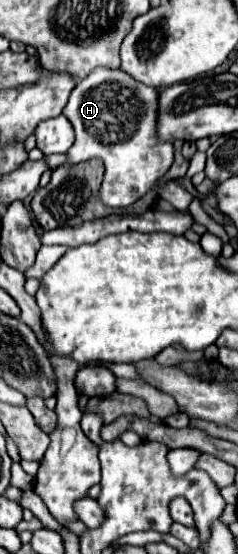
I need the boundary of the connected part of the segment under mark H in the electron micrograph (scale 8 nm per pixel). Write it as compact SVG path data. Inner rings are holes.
M96 67L74 87L64 107L64 115L76 131L76 141L68 151L68 161L74 165L98 157L106 165L100 195L108 207L132 205L146 195L174 163L172 143L160 141L156 131L158 89L132 79L122 69Z

